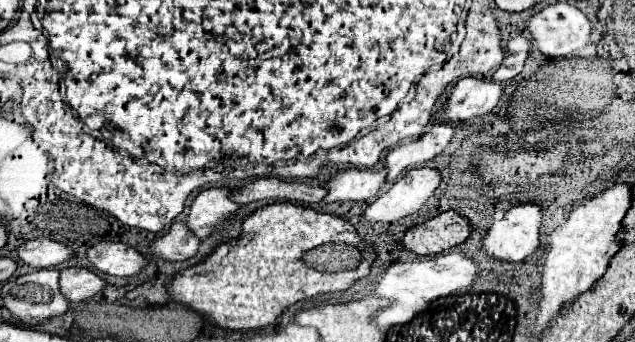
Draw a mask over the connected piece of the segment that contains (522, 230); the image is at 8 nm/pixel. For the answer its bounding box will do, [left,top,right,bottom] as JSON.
[482,206,540,262]

